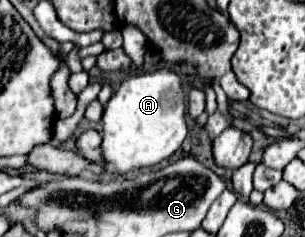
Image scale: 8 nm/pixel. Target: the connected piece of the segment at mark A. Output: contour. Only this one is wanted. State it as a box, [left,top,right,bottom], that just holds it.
[102,68,186,176]

